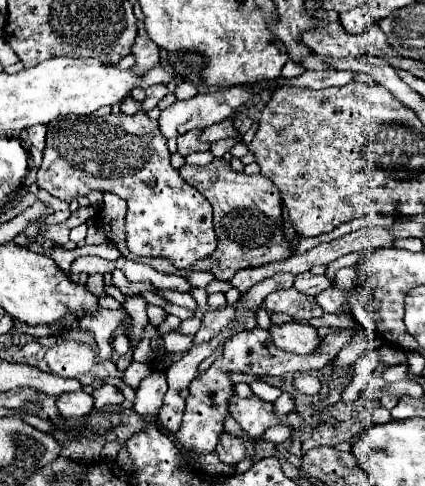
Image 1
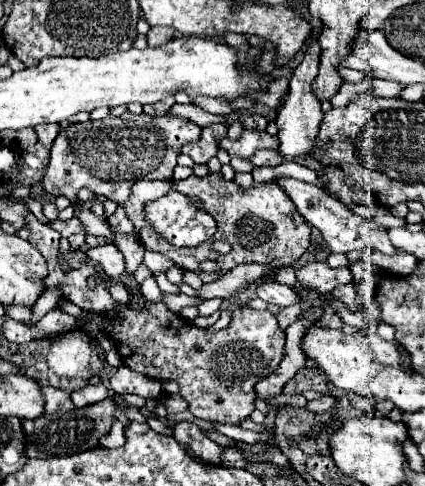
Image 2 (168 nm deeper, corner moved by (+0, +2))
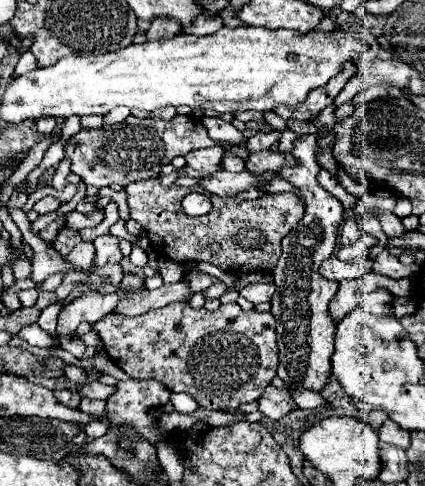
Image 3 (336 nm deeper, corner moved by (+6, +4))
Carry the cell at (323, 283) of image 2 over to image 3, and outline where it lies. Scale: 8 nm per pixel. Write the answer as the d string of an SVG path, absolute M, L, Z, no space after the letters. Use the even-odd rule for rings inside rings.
M332 255L326 261L322 261L320 275L324 275L326 279L332 279L332 281L344 281L344 279L358 279L364 273L368 273L370 269L372 269L372 263L368 259L344 263L336 255Z

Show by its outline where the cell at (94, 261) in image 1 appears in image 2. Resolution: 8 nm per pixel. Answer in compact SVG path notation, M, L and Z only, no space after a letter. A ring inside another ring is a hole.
M102 245L102 247L94 247L94 249L88 249L86 251L90 261L94 263L100 263L102 269L106 271L108 277L116 279L124 273L124 257L122 253L116 249L116 245Z

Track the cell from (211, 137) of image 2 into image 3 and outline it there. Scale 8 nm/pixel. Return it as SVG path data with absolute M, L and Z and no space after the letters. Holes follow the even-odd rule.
M214 145L214 147L198 149L196 153L186 153L184 157L186 157L186 165L188 167L198 171L198 175L208 177L222 163L222 155L224 155L224 147L222 145Z

